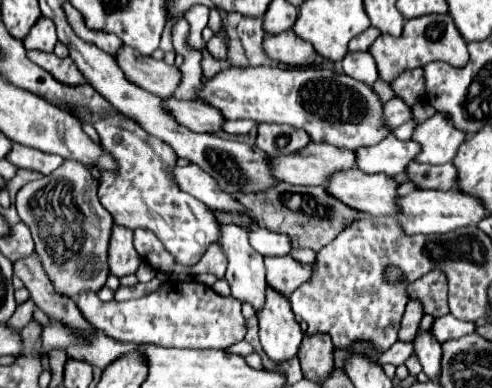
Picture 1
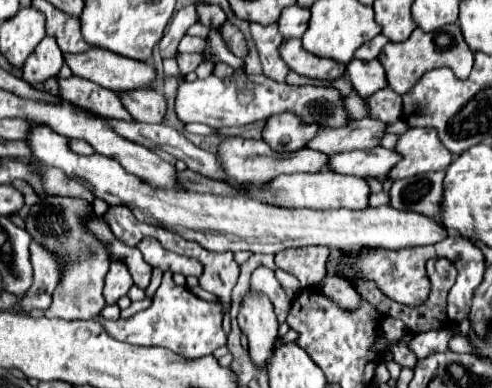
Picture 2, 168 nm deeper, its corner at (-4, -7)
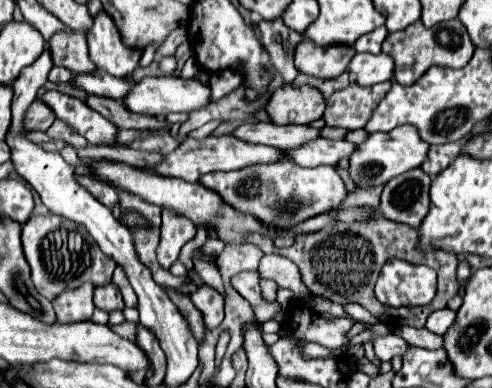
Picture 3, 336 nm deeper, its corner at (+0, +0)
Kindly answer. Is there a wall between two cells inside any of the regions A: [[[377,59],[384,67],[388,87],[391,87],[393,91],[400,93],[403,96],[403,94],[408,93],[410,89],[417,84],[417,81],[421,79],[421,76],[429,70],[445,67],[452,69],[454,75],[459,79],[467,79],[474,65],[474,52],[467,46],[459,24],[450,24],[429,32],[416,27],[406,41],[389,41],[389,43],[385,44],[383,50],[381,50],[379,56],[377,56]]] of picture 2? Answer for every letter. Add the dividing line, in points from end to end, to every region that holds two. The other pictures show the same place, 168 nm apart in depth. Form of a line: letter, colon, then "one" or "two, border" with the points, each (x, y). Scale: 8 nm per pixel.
A: one

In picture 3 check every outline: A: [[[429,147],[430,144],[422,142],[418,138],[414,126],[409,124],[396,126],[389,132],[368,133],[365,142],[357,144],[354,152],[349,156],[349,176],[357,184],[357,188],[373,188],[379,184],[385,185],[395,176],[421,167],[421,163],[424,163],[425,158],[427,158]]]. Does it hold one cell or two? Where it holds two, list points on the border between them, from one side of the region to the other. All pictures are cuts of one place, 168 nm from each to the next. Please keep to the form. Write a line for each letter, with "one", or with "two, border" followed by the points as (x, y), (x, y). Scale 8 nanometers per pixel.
A: one

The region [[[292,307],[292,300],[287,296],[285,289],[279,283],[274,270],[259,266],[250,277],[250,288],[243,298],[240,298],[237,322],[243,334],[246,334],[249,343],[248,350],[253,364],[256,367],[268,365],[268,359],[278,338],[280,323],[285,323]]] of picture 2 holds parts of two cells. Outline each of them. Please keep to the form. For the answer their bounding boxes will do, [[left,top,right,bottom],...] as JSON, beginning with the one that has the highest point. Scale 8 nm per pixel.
[[250,266,292,323],[237,290,280,367]]

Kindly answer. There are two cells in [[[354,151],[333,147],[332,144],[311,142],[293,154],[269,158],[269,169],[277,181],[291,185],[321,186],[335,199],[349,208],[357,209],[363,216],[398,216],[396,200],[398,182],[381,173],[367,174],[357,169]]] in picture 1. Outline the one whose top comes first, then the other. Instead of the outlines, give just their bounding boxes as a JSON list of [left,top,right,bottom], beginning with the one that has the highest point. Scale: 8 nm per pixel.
[[269,142,356,186],[324,168,398,216]]

